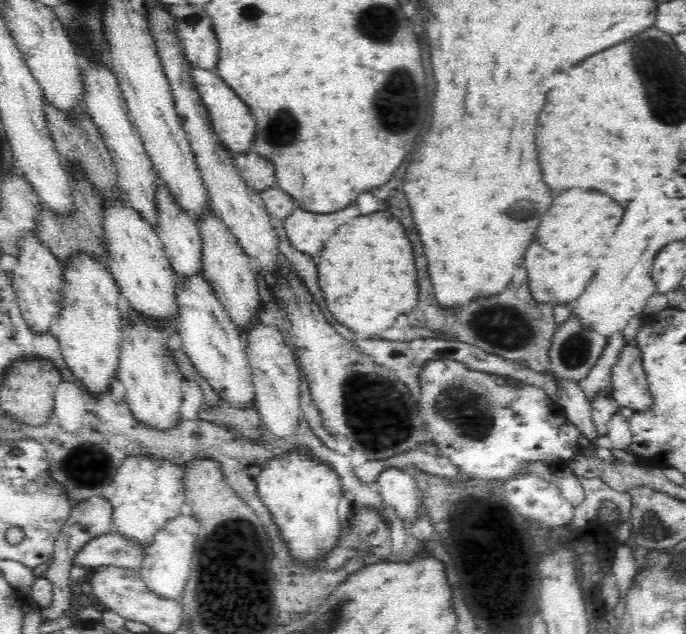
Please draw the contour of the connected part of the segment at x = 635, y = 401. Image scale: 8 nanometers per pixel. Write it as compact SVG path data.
M636 340L627 343L619 360L612 370L612 395L620 407L635 412L653 408L654 399L650 396L647 377L642 365L642 355Z

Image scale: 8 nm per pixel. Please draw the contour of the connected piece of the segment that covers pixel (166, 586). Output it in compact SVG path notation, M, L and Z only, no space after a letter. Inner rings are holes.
M183 511L174 520L166 522L155 534L154 542L145 546L145 555L140 566L141 577L154 594L180 602L184 586L189 580L194 546L202 523L203 521L198 521Z

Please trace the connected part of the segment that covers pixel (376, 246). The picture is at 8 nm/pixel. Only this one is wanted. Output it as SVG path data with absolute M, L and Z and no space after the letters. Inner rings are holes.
M388 212L358 216L354 218L354 222L340 226L338 232L330 238L330 242L326 242L324 250L320 252L320 262L317 258L316 263L320 288L330 312L336 316L340 324L352 328L358 338L370 338L380 334L394 324L398 314L412 310L418 302L418 280L416 280L412 246L400 222L392 218Z

